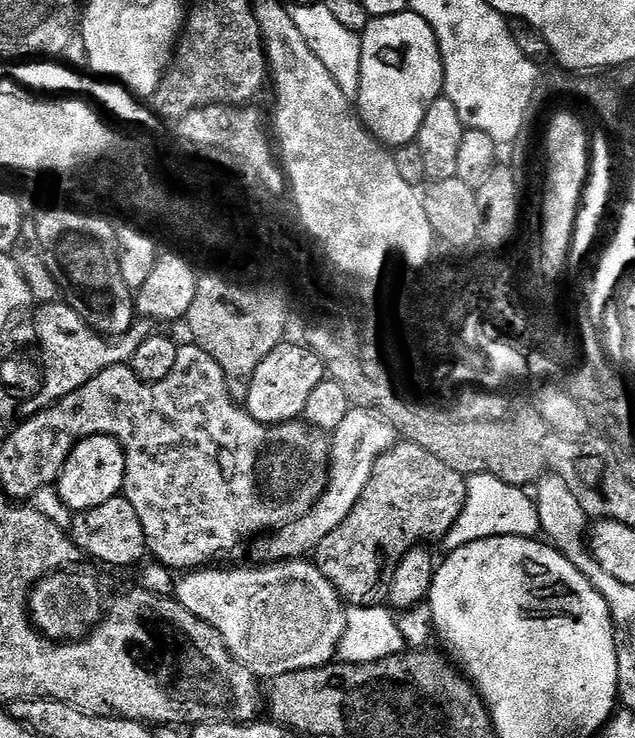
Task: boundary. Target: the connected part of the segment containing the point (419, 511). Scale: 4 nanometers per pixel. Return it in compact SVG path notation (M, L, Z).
M411 442L401 443L392 449L387 456L381 456L376 462L366 490L362 490L362 498L350 510L346 522L331 532L315 550L314 563L316 569L326 577L339 594L345 605L353 608L375 608L385 603L388 584L392 581L398 562L410 549L423 545L424 540L439 541L458 522L458 514L466 506L468 482L458 470L450 470L446 462L434 458L426 450Z

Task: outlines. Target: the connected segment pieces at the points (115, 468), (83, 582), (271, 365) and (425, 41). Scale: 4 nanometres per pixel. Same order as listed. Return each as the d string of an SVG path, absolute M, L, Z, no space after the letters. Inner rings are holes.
M87 436L72 447L72 453L54 487L61 502L73 513L79 514L94 506L102 506L102 502L110 502L110 498L121 495L125 478L124 447L112 436Z
M80 570L53 572L44 577L30 597L30 615L37 632L57 642L83 640L102 619L106 599L100 593L100 584L92 576L83 576Z
M281 342L274 350L270 350L270 354L262 358L258 370L254 370L254 415L258 422L269 426L299 421L304 415L310 394L314 394L314 386L326 379L326 369L318 354L314 354L303 343L288 343Z
M411 10L374 16L360 36L360 92L354 97L364 127L389 149L403 148L422 130L422 118L444 90L444 64L435 32L426 18Z

